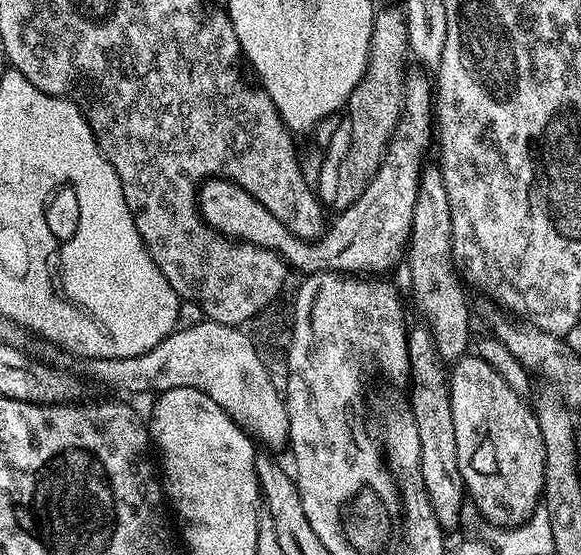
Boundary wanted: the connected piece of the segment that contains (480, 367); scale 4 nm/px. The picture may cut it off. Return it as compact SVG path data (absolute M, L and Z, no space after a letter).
M466 353L454 362L448 376L451 414L455 423L455 444L458 450L459 473L468 498L477 511L494 528L519 527L532 517L542 502L544 489L544 443L534 408L517 396L517 391L488 363L473 353Z

